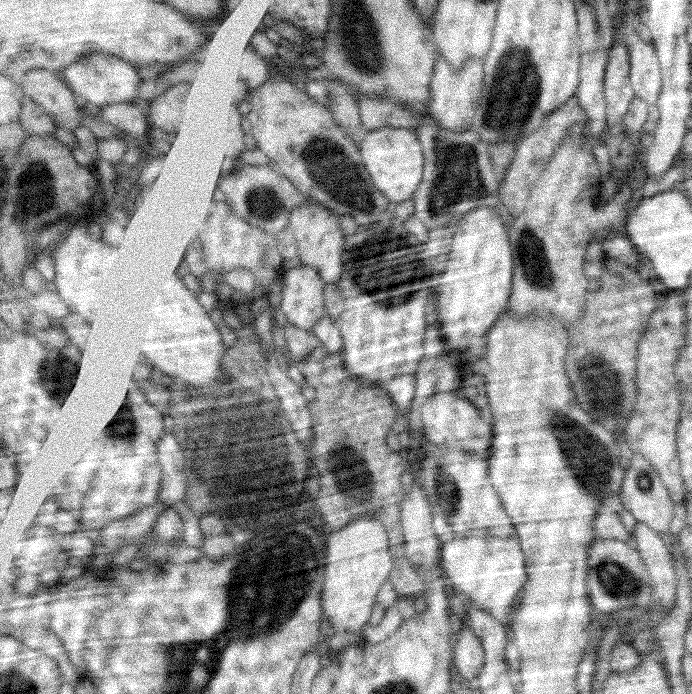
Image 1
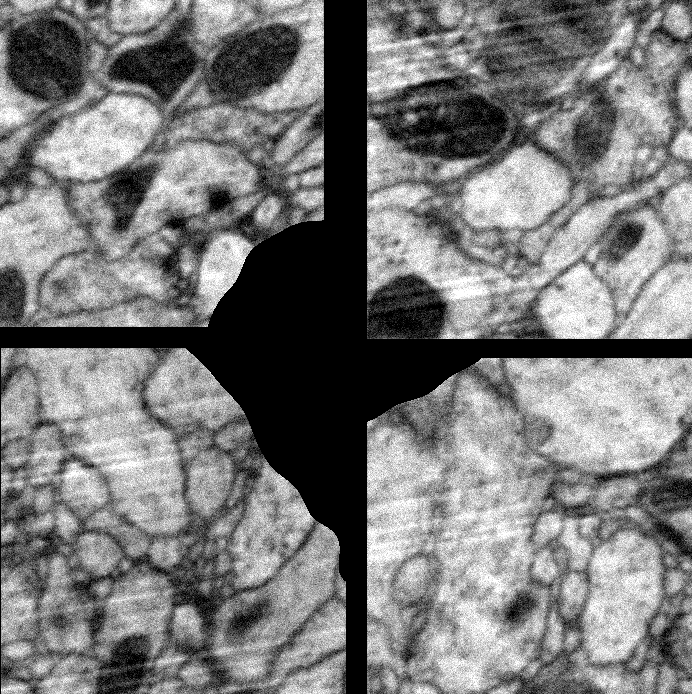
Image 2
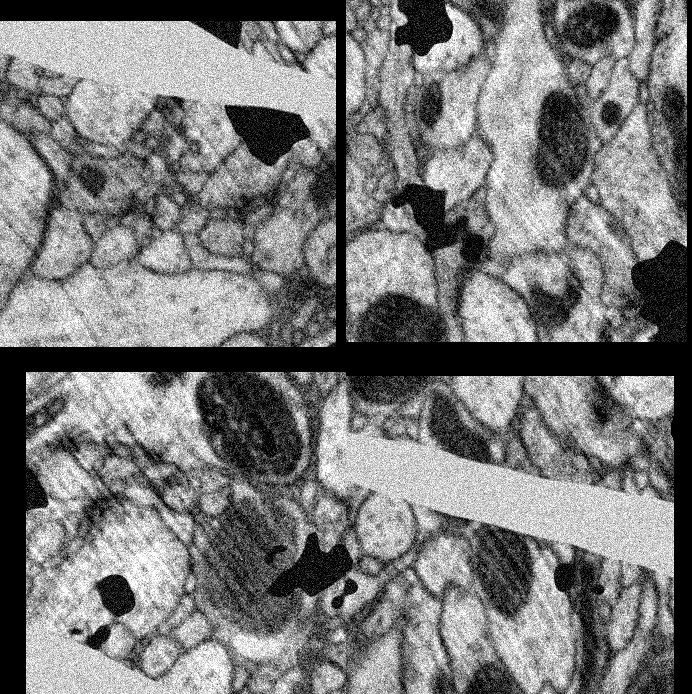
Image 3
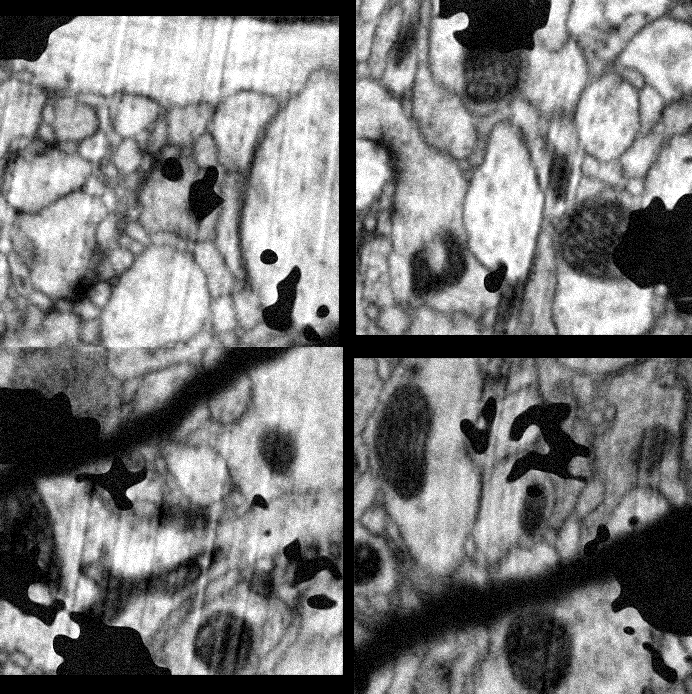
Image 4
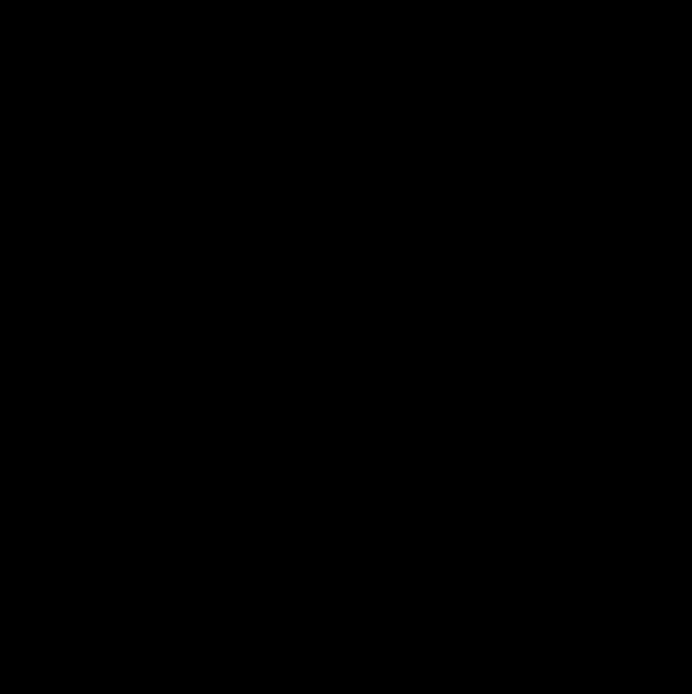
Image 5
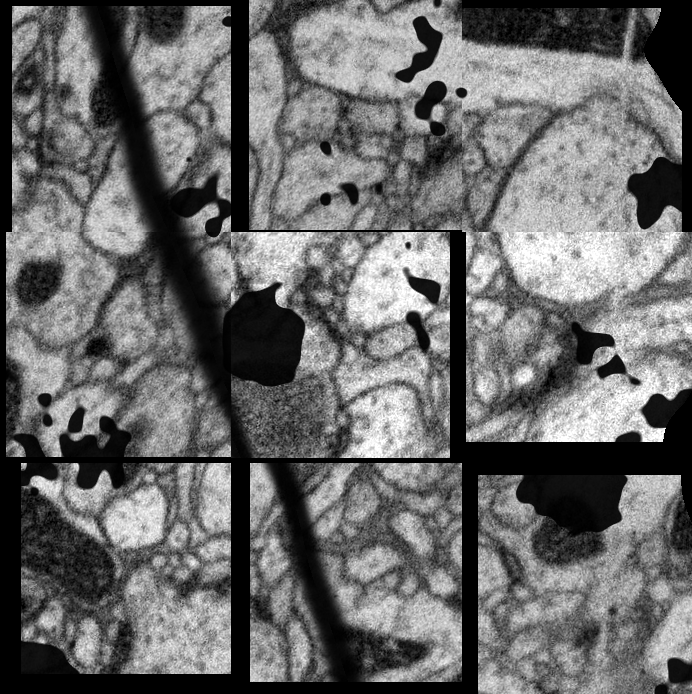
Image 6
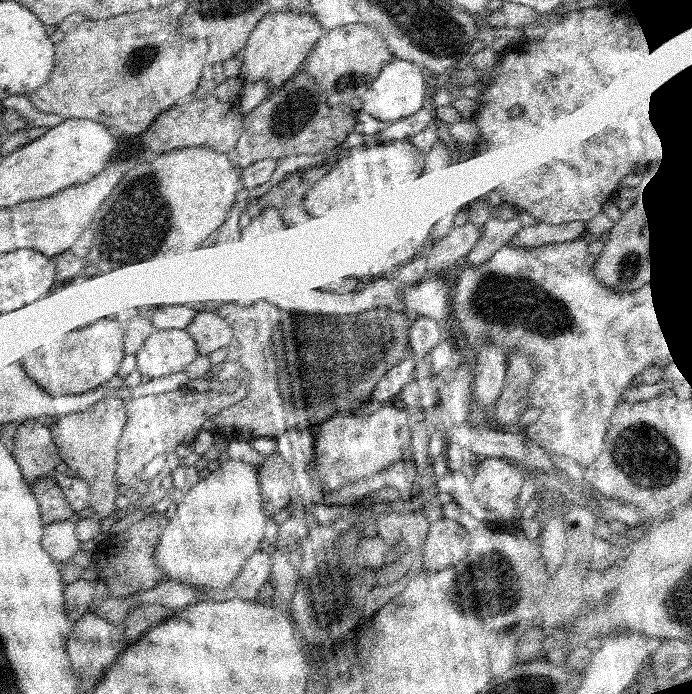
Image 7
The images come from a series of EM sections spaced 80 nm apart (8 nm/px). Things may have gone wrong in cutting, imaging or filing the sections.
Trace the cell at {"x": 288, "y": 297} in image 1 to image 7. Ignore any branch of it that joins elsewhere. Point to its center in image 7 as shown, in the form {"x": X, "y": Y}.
{"x": 169, "y": 350}

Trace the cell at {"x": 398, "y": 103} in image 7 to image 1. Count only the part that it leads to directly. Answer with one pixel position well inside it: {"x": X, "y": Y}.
{"x": 488, "y": 571}

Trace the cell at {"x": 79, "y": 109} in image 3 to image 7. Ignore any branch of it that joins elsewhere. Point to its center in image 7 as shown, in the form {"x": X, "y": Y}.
{"x": 218, "y": 521}

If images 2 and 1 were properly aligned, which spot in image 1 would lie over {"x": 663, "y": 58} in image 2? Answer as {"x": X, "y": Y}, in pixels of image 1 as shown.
{"x": 325, "y": 370}

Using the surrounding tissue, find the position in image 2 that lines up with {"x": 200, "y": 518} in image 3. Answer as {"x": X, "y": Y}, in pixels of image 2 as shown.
{"x": 482, "y": 18}

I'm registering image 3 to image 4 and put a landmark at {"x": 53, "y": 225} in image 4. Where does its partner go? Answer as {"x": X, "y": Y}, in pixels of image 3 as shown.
{"x": 227, "y": 134}

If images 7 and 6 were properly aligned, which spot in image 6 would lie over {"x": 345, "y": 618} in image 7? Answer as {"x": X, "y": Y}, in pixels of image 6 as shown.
{"x": 541, "y": 352}

